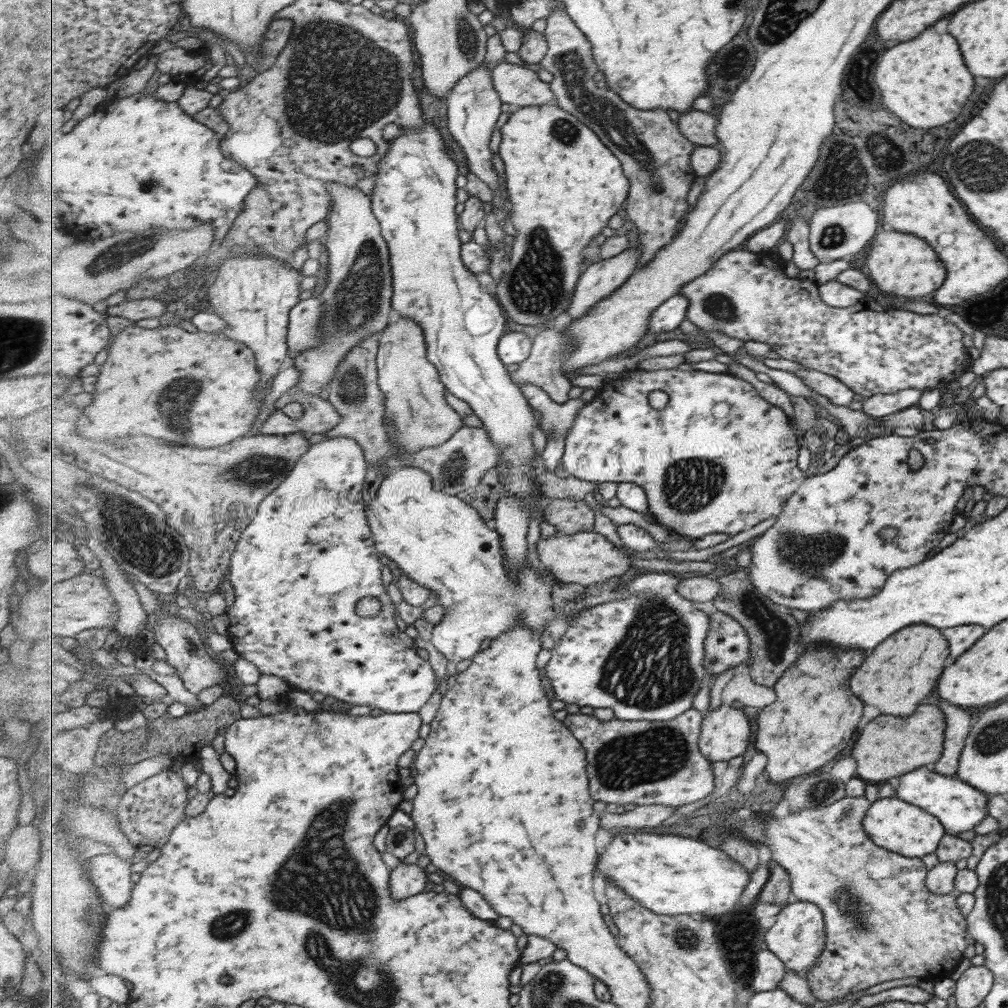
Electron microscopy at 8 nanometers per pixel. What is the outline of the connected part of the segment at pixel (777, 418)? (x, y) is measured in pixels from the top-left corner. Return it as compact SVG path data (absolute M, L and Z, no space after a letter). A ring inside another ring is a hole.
M638 369L634 370L633 372L629 373L629 376L625 378L620 378L614 376L614 374L609 371L609 378L608 383L606 383L602 388L597 390L597 396L588 403L585 408L579 412L577 420L573 427L571 427L571 431L567 433L567 439L565 439L565 455L562 460L564 472L570 476L573 475L574 477L580 478L584 481L589 482L596 482L598 484L603 482L630 482L630 483L637 483L642 486L645 490L645 493L648 494L648 502L649 507L651 510L651 514L657 518L659 524L665 528L665 530L669 532L679 533L681 536L686 536L689 539L696 539L701 538L701 536L707 536L707 534L739 534L739 532L745 532L745 530L751 530L751 528L755 528L757 524L761 524L763 520L767 520L767 518L771 518L771 516L778 515L782 508L786 503L788 503L789 498L797 492L800 484L804 482L804 480L810 476L809 471L803 472L801 468L799 468L799 442L797 442L797 436L795 436L795 432L793 432L793 428L791 428L791 417L780 407L771 404L768 400L765 400L765 397L762 392L760 392L753 384L739 378L738 376L732 375L730 373L713 373L713 372L704 372L699 370L692 370L692 371L683 371L680 369L660 369L660 370L653 370L653 371L643 371L640 373ZM655 390L662 390L669 396L669 402L663 407L661 410L657 410L657 408L653 408L651 404L649 404L649 394L651 392L655 392Z

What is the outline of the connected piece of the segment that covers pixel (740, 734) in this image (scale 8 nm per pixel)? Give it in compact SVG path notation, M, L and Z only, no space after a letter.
M722 704L704 714L700 749L711 762L743 756L749 742L751 722L743 710Z

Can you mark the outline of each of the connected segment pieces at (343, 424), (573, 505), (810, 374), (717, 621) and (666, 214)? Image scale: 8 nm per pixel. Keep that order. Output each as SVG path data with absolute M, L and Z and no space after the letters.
M382 333L370 334L346 356L337 369L336 375L329 386L328 400L339 411L342 419L336 428L325 434L325 440L333 438L355 438L364 449L369 464L379 463L385 457L395 456L395 448L389 441L389 434L384 427L386 416L386 396L378 383L378 350Z
M549 498L545 520L555 526L560 534L591 532L595 524L595 512L584 501Z
M798 369L793 374L798 377L810 390L826 397L833 405L847 406L849 402L856 398L854 392L839 382L837 378L817 372L817 370Z
M719 610L710 614L710 620L712 620L710 631L705 639L706 653L704 665L706 668L711 668L711 671L716 675L723 674L725 670L741 666L741 664L745 664L750 668L749 664L752 662L752 642L742 624L732 616Z
M553 8L544 33L549 48L538 66L554 74L550 88L556 95L557 104L584 121L601 137L616 153L624 165L625 174L632 181L624 210L639 233L637 247L642 248L642 258L634 274L643 271L663 247L673 242L693 208L687 202L687 194L698 176L692 165L692 152L698 145L680 131L666 111L641 110L625 102L608 86L604 89L597 86L595 74L599 67L594 59L593 45L564 8Z

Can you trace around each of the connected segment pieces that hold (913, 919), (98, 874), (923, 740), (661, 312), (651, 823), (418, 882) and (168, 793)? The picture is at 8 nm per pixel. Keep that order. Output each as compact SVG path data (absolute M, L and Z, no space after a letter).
M858 796L843 797L832 802L829 806L817 809L806 808L798 813L787 813L781 818L771 815L770 812L749 812L744 810L741 806L740 809L731 808L719 812L727 814L727 824L729 824L723 836L727 833L741 835L742 837L747 837L751 844L765 844L765 846L768 846L769 850L771 850L771 861L778 862L784 869L789 871L794 899L816 904L817 909L822 913L825 931L824 948L818 958L815 959L812 970L805 974L805 978L807 982L809 982L809 991L811 991L811 994L816 1000L821 1000L821 1002L825 1002L825 1000L835 1000L846 994L863 991L873 985L895 979L918 978L934 982L946 977L949 978L951 972L955 970L956 965L963 959L962 954L967 946L964 940L965 935L968 933L967 922L965 917L962 917L959 913L957 905L955 905L957 894L950 892L949 894L935 895L929 892L924 885L924 875L927 870L920 858L909 858L895 854L894 852L889 852L885 850L885 848L877 848L877 845L873 844L862 830L861 820L863 820L863 814L865 814L867 808L869 808L869 800L865 800L864 796Z
M100 854L86 862L88 876L96 886L102 900L114 909L125 908L132 899L134 890L131 860L115 854Z
M917 706L915 712L905 718L897 718L897 716L873 718L859 732L851 750L851 758L857 764L857 779L875 784L893 780L901 774L935 762L941 756L943 728L945 728L943 712L935 706Z
M677 295L665 301L652 316L650 322L651 333L671 332L681 326L681 322L687 319L687 313L691 299L687 295Z
M659 804L638 805L632 811L625 811L623 814L603 813L601 816L602 828L609 830L614 828L615 832L621 830L639 830L639 828L655 828L665 822L673 812L674 806L663 806Z
M402 861L392 870L391 891L395 900L403 900L419 894L430 886L427 873L417 863L405 864Z
M174 767L152 776L129 789L119 801L117 817L120 827L138 850L151 852L162 848L170 839L175 827L186 819L186 808L189 803L187 784L179 771Z

